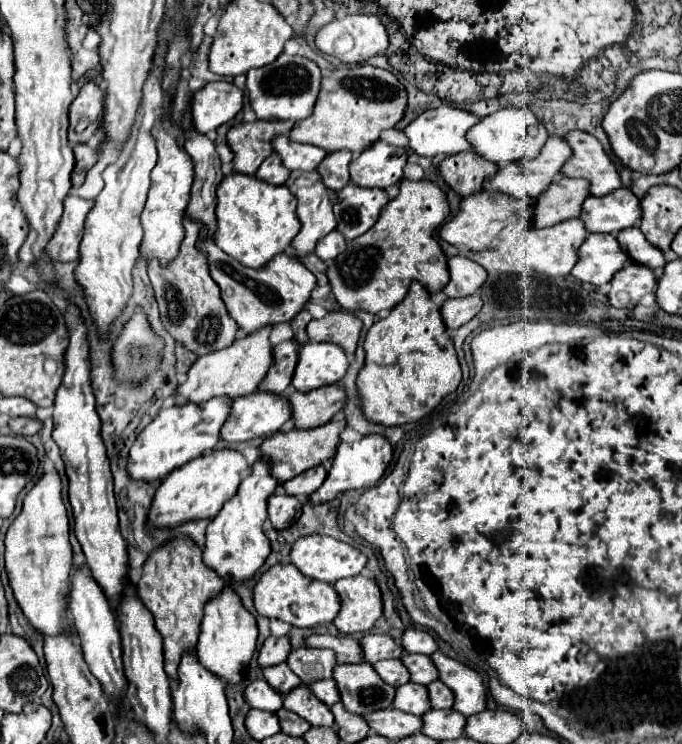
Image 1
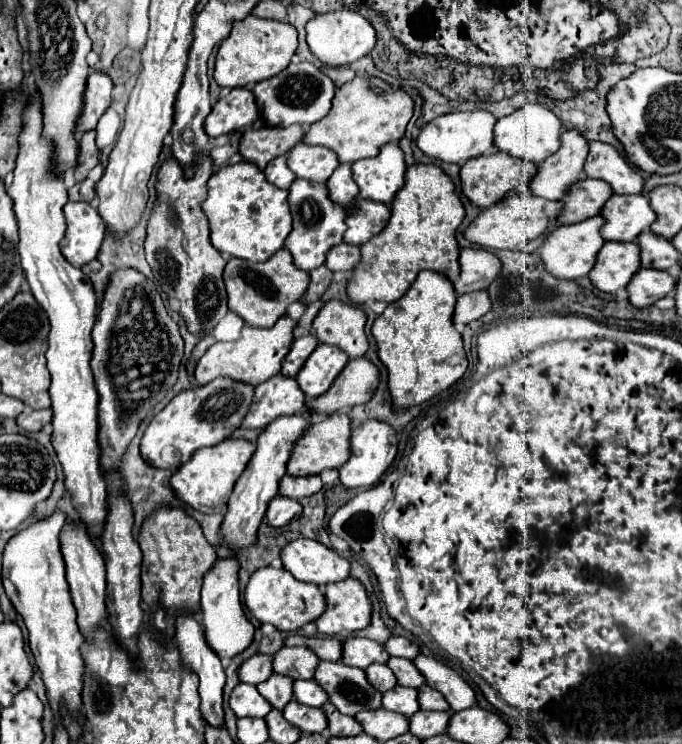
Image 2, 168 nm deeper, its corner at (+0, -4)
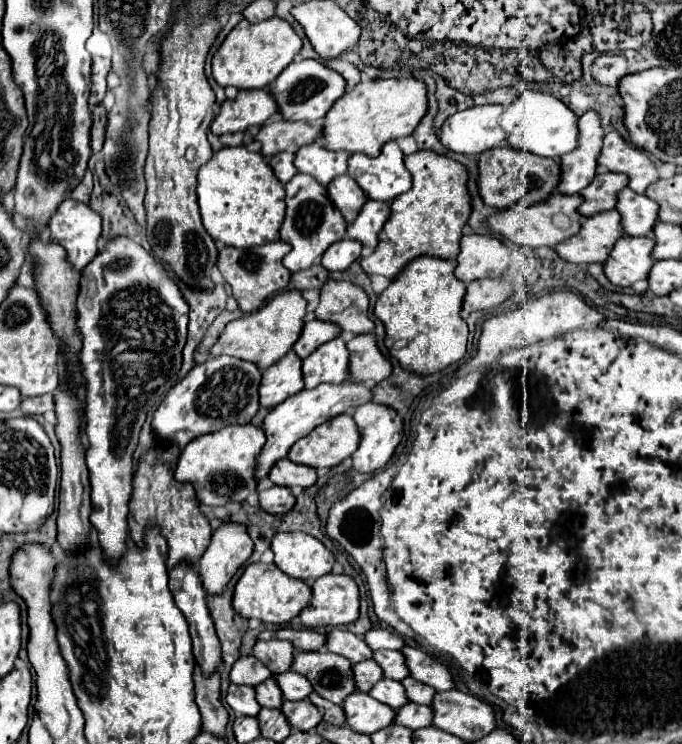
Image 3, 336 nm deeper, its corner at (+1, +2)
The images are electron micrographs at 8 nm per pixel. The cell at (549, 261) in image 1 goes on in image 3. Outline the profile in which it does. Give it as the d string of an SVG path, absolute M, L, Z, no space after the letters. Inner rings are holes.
M615 209L603 211L595 217L581 219L579 233L555 245L555 251L567 263L603 263L611 251L611 245L615 245L621 235L623 231L619 229L619 213Z

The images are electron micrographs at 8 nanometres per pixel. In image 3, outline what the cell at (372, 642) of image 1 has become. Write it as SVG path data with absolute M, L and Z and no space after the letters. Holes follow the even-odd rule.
M333 629L327 635L327 649L331 653L347 657L351 663L359 663L373 657L373 651L363 641L363 637L347 631L347 629Z

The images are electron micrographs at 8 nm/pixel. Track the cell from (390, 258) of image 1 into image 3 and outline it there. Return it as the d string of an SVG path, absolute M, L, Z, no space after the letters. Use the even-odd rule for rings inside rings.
M433 151L407 155L405 165L413 177L413 187L395 197L391 203L391 215L379 233L375 251L361 259L361 267L367 275L383 275L389 281L393 281L413 259L423 255L455 261L459 255L461 231L471 213L471 197L465 187L465 165Z

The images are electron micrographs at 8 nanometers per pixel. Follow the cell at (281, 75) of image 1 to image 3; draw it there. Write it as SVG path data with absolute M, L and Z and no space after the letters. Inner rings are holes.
M299 59L299 61L291 61L291 65L283 69L283 73L271 83L269 93L275 97L283 119L319 121L325 117L329 107L345 93L345 79L337 71L325 67L315 59Z

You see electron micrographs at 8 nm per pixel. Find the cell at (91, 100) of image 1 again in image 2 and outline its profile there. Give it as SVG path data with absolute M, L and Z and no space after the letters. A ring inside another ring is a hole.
M102 71L90 73L88 89L84 95L86 105L84 105L84 113L82 113L82 117L78 121L78 129L76 129L78 135L82 135L88 129L96 129L98 119L110 107L110 101L112 101L110 93L112 93L112 79L108 77L108 73L102 73Z

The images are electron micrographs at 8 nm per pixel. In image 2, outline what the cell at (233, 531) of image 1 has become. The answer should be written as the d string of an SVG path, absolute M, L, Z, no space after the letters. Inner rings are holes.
M302 411L296 415L280 417L280 419L276 419L276 423L270 423L260 433L258 443L256 443L256 453L252 455L252 459L246 465L240 479L236 481L236 487L234 487L234 493L228 501L228 511L226 511L224 523L222 523L224 541L232 549L246 547L246 545L252 545L256 541L256 531L258 531L260 521L266 513L268 501L278 495L278 481L286 475L286 463L292 455L292 449L294 449L296 441L302 437L302 433L306 431L312 417L314 417L312 411Z

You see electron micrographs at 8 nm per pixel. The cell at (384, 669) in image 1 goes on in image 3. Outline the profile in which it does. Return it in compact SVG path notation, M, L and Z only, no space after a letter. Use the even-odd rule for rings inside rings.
M367 659L353 665L353 673L355 673L355 683L359 685L359 691L363 693L369 693L373 685L383 679L383 669L375 663L375 659Z

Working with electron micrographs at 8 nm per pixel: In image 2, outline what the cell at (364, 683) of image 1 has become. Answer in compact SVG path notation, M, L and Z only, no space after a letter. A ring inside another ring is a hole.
M320 661L314 679L328 693L328 701L344 715L354 717L360 711L380 707L382 693L368 683L362 669L336 661Z

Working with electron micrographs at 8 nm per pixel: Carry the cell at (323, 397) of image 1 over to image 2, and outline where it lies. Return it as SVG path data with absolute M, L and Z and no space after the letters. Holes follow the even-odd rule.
M366 355L350 359L348 367L344 367L330 391L310 401L308 409L312 409L314 413L332 413L342 407L362 405L372 399L378 381L380 371Z

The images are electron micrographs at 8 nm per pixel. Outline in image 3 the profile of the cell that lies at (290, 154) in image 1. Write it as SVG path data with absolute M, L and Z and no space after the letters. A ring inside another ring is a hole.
M319 143L303 145L295 155L295 167L299 173L313 175L319 183L327 185L333 177L347 171L347 151L329 151Z

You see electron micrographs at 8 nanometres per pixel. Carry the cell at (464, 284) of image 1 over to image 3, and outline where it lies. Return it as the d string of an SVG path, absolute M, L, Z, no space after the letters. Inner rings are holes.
M465 235L457 257L455 277L465 285L485 277L501 277L509 267L509 249L495 237Z

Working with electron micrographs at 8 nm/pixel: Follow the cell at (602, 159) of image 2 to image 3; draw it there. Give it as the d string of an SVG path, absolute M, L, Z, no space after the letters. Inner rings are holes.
M609 131L605 135L601 153L597 157L597 165L599 165L599 169L627 175L629 187L635 193L645 193L645 189L655 179L659 179L653 159L647 153L643 153L641 149L623 141L617 131Z

